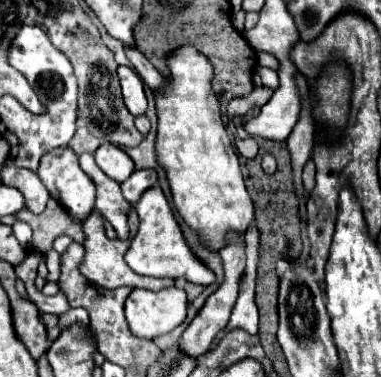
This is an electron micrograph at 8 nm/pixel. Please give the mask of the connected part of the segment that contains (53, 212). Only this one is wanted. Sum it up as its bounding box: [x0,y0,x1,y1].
[16,197,85,253]

